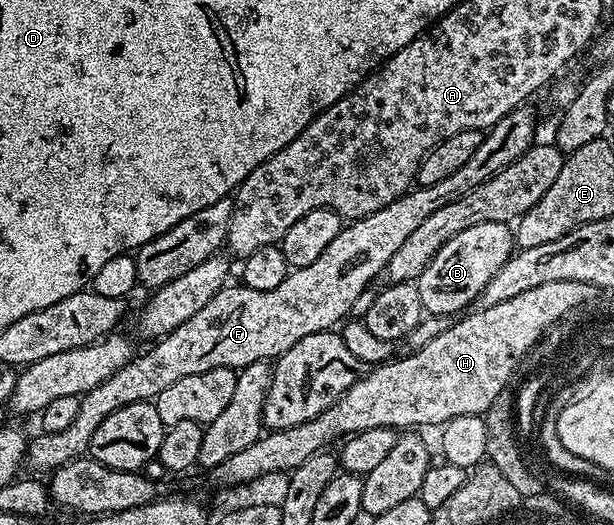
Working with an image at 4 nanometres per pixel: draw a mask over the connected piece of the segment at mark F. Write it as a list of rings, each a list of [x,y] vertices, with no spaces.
[[[528,107],[510,111],[485,132],[482,147],[478,147],[478,151],[474,151],[472,158],[458,171],[454,171],[454,175],[442,179],[442,183],[413,188],[411,191],[403,193],[398,199],[394,199],[394,203],[374,211],[369,217],[358,217],[351,223],[345,224],[338,236],[331,241],[330,247],[326,247],[326,251],[322,251],[322,255],[318,255],[318,259],[314,259],[314,263],[310,263],[310,267],[292,269],[288,277],[282,279],[282,283],[278,283],[278,287],[274,287],[274,291],[258,291],[243,283],[237,283],[237,285],[232,283],[222,291],[218,291],[218,295],[214,295],[214,299],[210,299],[210,303],[206,303],[206,307],[202,307],[202,311],[198,311],[198,315],[186,319],[186,323],[182,323],[182,327],[175,329],[169,337],[160,338],[159,341],[148,347],[141,357],[140,354],[133,356],[132,360],[127,361],[114,375],[110,375],[110,379],[106,379],[98,387],[83,394],[78,401],[80,406],[77,407],[76,414],[73,415],[69,425],[64,425],[61,429],[54,430],[53,433],[40,433],[36,438],[33,436],[28,443],[27,468],[29,465],[30,468],[48,475],[61,469],[66,463],[85,456],[90,447],[90,439],[94,439],[94,431],[98,431],[98,426],[105,421],[106,415],[110,415],[114,411],[118,411],[118,407],[126,407],[130,403],[155,402],[156,397],[162,395],[162,391],[166,391],[166,387],[178,383],[178,379],[186,379],[186,375],[198,375],[202,371],[210,371],[218,367],[239,371],[252,363],[267,362],[269,359],[281,357],[286,351],[290,351],[290,347],[294,347],[294,343],[298,343],[298,339],[306,339],[306,335],[322,333],[339,326],[351,314],[354,299],[358,299],[358,295],[362,295],[362,291],[370,288],[373,284],[371,281],[376,276],[379,278],[383,274],[386,263],[390,263],[390,255],[394,255],[394,251],[398,251],[398,247],[402,247],[402,243],[406,243],[406,239],[410,239],[410,235],[414,235],[414,231],[418,227],[418,223],[422,223],[422,219],[434,215],[434,211],[438,211],[438,207],[446,207],[446,203],[454,203],[454,199],[466,195],[466,191],[474,191],[474,187],[482,187],[482,183],[486,183],[486,179],[490,179],[506,167],[510,167],[510,163],[514,163],[525,151],[532,148],[537,140],[535,137],[536,117],[528,110]]]

